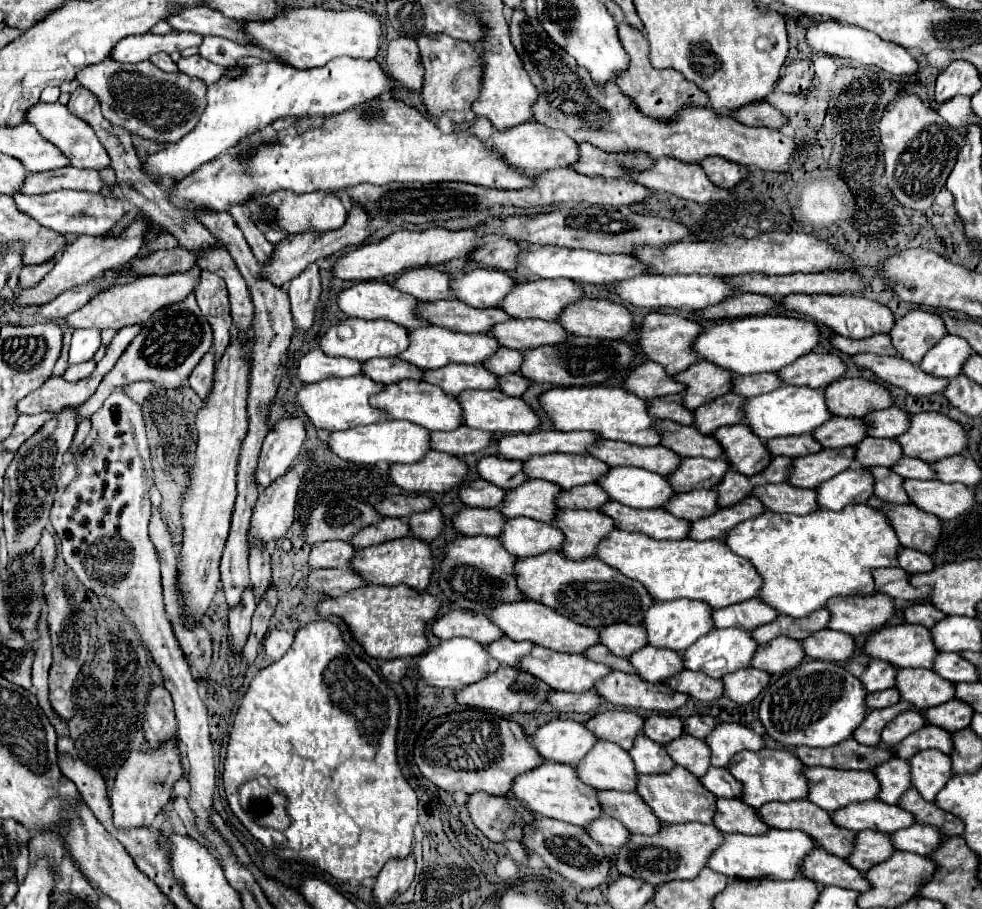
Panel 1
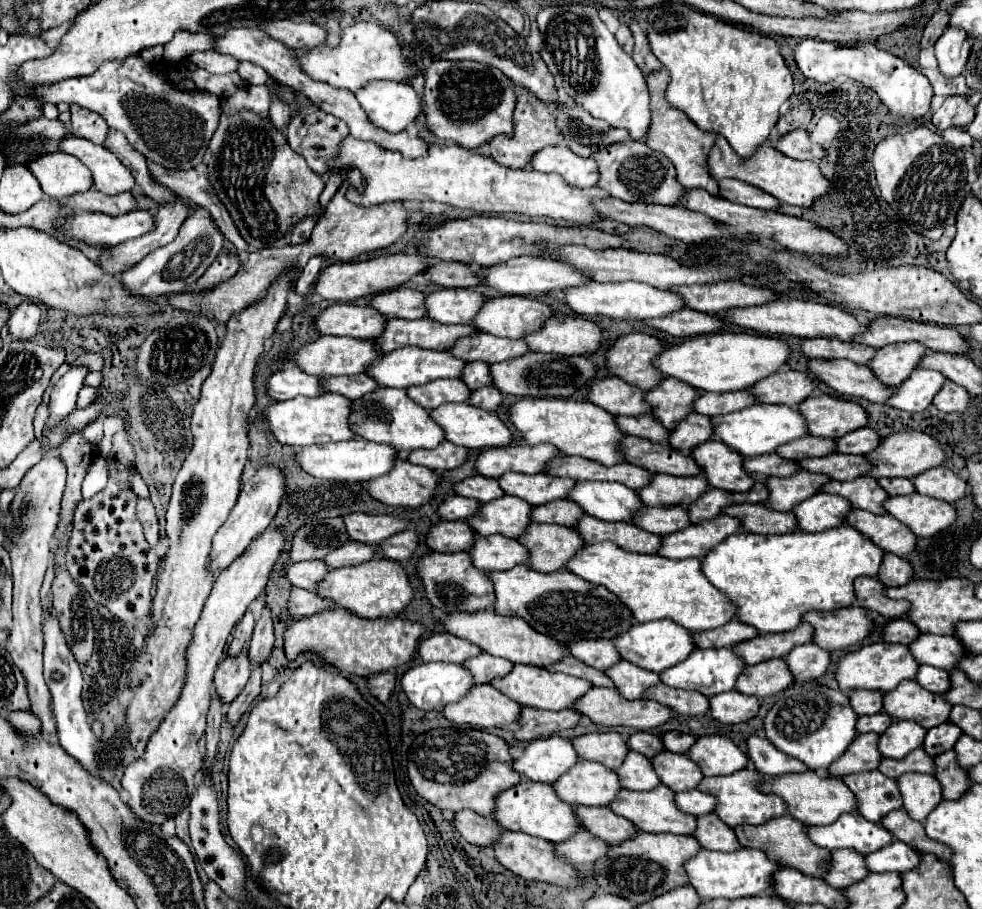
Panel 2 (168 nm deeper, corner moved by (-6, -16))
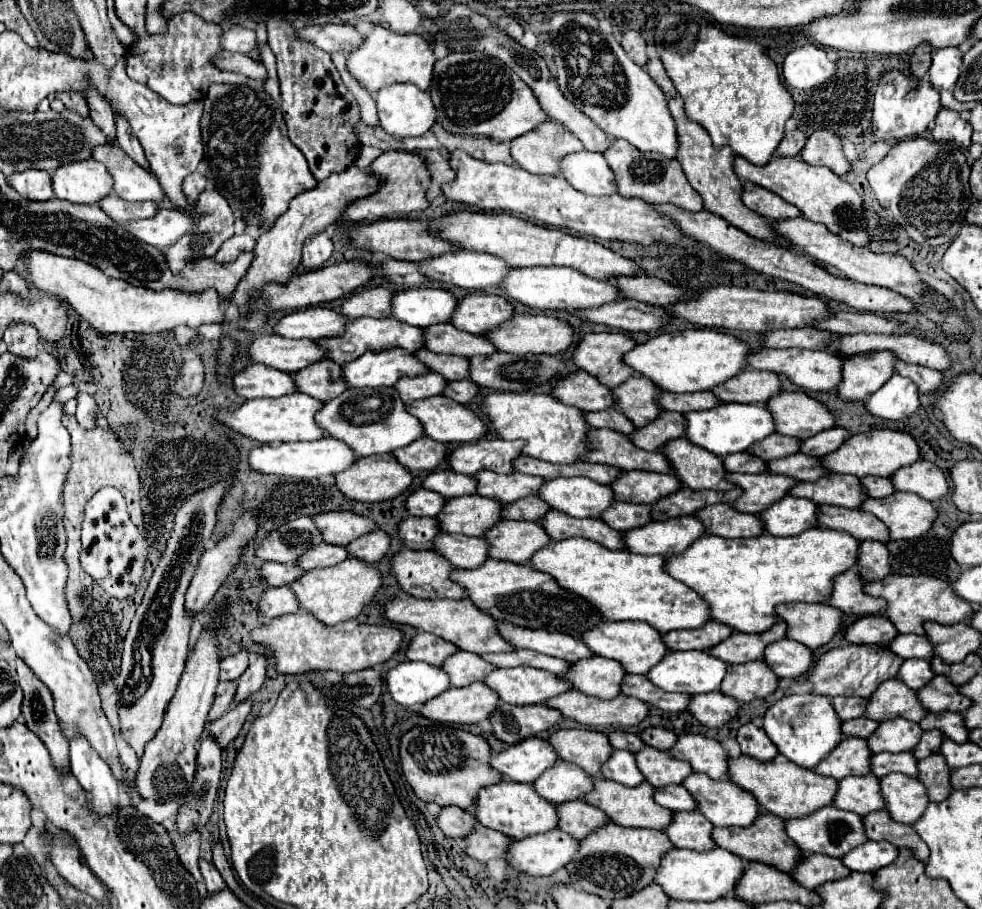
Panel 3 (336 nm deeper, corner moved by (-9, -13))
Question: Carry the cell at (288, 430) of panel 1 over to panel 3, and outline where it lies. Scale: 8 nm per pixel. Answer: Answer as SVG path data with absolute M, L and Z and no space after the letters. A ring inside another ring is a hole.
M245 513L241 519L235 521L233 531L231 531L229 537L225 537L225 539L219 541L213 549L209 549L209 551L205 551L205 553L201 555L201 561L197 563L197 569L195 569L195 575L193 575L193 581L189 583L189 589L187 589L187 593L185 593L185 607L189 609L191 615L201 613L201 611L205 609L205 605L213 599L213 595L217 593L219 585L225 581L225 577L227 577L227 575L231 573L231 569L237 565L243 547L255 537L255 533L257 533L257 521L255 521L255 517L253 517L251 513Z

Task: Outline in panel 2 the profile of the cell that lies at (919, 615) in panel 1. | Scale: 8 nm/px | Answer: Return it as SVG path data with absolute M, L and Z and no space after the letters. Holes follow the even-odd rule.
M906 618L892 620L884 628L884 640L886 642L896 642L896 644L910 646L910 642L914 642L918 636L920 636L918 628L914 628L914 624L910 624L910 620L906 620Z

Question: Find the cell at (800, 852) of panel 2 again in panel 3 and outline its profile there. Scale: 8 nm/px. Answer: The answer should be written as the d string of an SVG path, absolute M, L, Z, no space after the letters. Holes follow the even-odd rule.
M771 813L759 815L749 827L725 827L725 829L713 829L713 841L723 847L729 849L733 855L739 855L745 861L759 861L765 865L773 865L775 869L789 873L789 869L793 869L801 857L797 845L793 845L793 841L785 835L783 829L783 819Z

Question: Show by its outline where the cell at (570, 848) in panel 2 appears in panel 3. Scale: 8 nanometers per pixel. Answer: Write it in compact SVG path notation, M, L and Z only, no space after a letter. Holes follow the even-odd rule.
M551 829L549 833L513 839L507 847L507 865L519 873L533 877L553 875L557 869L565 867L575 855L579 841L571 835Z

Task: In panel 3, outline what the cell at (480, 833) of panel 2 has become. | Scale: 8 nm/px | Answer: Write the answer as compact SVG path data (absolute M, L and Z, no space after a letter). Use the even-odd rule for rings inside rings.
M453 805L441 807L437 815L439 829L445 833L445 837L453 837L453 839L465 837L465 833L469 833L475 827L475 823L477 821L473 821L473 815L469 811L463 811Z

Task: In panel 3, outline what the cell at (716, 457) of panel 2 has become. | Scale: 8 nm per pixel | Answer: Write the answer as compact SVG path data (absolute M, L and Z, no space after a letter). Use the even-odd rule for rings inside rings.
M685 437L667 441L667 445L663 445L663 455L669 459L673 473L683 487L695 491L729 491L735 487L733 483L725 481L723 461L713 453L705 453L705 449L697 449Z

